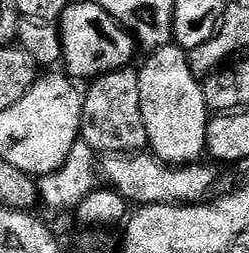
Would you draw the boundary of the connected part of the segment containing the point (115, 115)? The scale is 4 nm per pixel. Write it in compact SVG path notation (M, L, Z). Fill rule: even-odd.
M132 66L120 71L106 71L96 76L88 84L81 104L80 138L93 153L137 153L148 148L147 128L143 121L143 109L140 108L140 77Z

